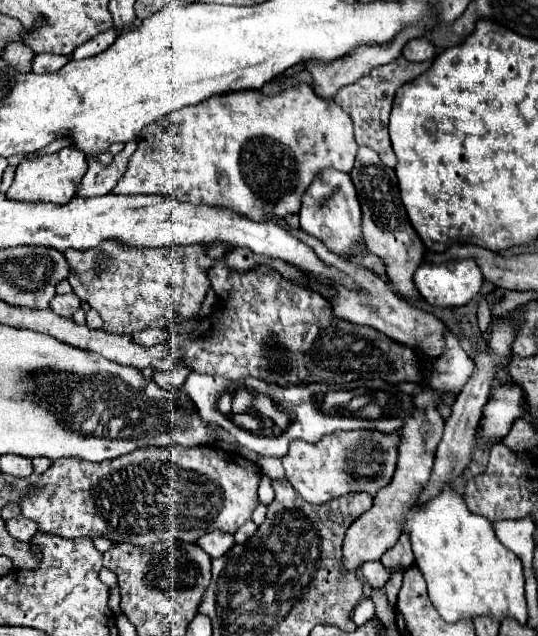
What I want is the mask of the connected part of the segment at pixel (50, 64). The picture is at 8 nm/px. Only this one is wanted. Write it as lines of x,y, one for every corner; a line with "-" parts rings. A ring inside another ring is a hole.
42,53
34,57
34,65
32,71
34,73
52,73
58,71
60,67
64,67
70,61
70,57
66,55
52,55
52,53

